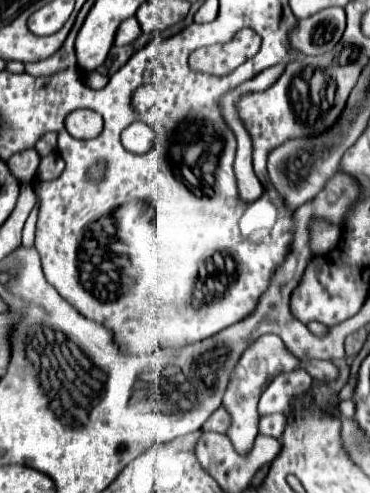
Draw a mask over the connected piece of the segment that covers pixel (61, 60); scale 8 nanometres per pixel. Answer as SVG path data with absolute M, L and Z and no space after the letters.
M68 39L62 45L62 49L54 53L52 57L38 63L26 63L26 73L30 73L32 77L50 77L70 67L78 67L78 61L76 61L76 51L74 51L74 41Z

